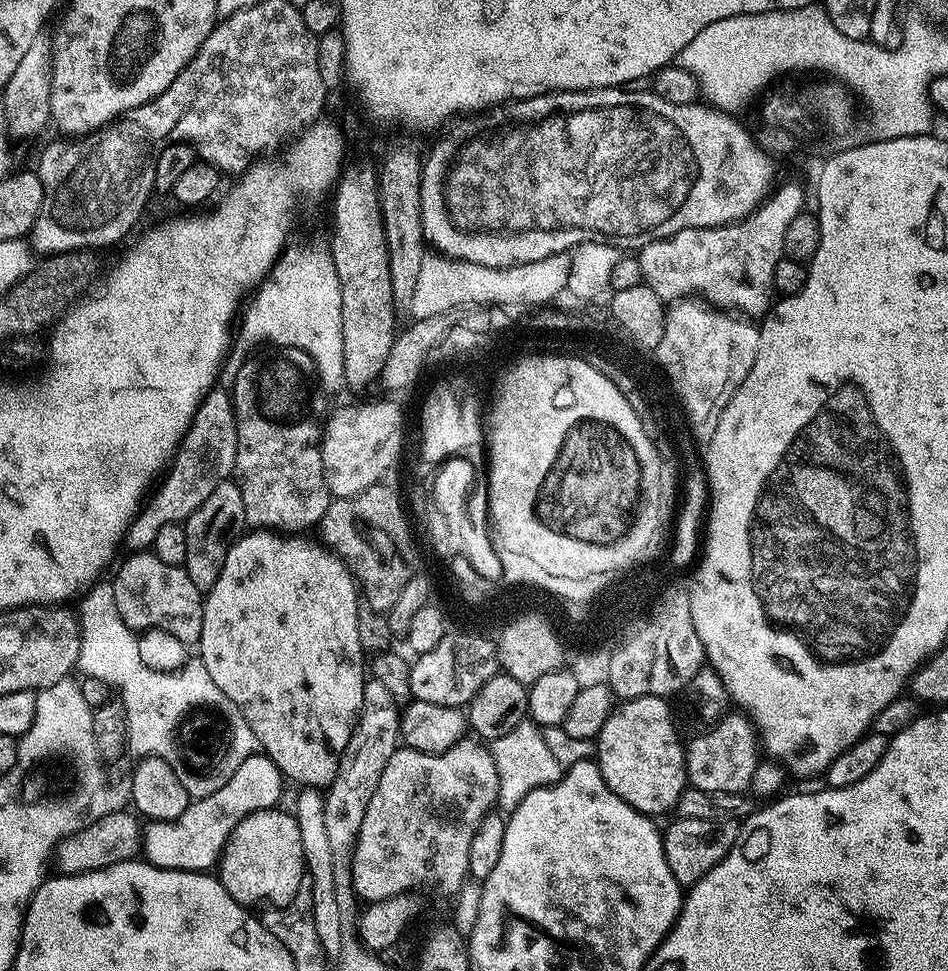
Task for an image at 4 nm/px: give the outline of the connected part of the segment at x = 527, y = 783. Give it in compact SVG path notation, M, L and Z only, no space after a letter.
M525 718L510 734L502 734L502 738L491 741L490 747L494 766L498 766L498 808L501 813L511 814L536 788L545 788L548 784L557 784L566 768L558 757L552 753L548 740L539 724Z

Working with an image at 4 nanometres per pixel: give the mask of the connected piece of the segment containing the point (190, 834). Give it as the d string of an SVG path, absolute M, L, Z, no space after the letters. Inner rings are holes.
M263 754L246 758L234 772L226 786L209 797L192 800L188 809L176 820L153 820L144 831L142 845L147 863L156 868L169 868L183 872L208 872L217 867L233 830L250 814L258 810L275 808L281 802L286 777ZM148 855L148 856L147 856Z

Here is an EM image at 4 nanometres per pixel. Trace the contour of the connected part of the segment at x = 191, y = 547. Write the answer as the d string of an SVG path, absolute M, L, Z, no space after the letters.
M235 479L223 480L214 490L210 490L210 498L194 510L187 520L183 521L186 530L186 562L184 567L190 574L190 582L198 586L202 594L207 594L218 582L218 574L222 574L222 566L226 562L226 554L232 541L245 531L244 511L242 510L242 490L238 490Z

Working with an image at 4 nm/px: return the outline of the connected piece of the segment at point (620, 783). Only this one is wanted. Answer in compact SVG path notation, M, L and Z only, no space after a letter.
M662 696L623 701L613 707L610 718L606 718L606 726L602 726L594 741L594 759L600 765L606 786L610 786L618 798L634 806L634 810L653 818L660 818L663 812L671 813L690 784L686 744L676 733L668 704Z

